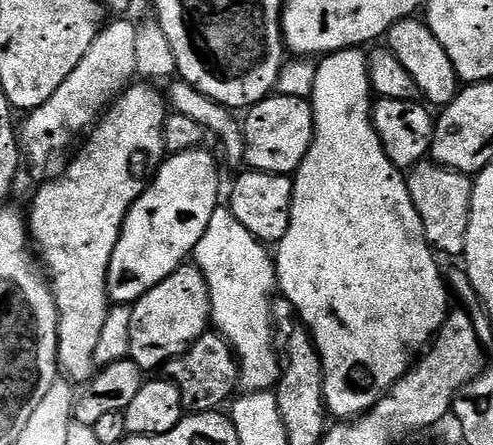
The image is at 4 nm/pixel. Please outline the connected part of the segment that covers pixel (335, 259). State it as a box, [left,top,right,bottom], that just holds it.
[273,48,449,420]

